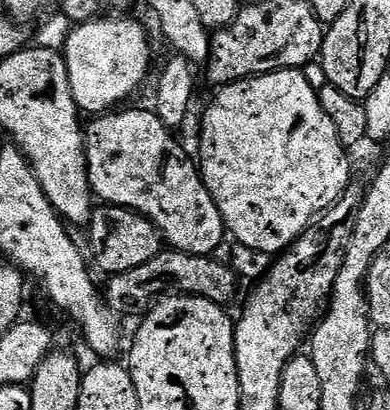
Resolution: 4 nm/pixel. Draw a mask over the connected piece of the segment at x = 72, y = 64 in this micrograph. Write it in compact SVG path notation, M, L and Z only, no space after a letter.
M105 17L73 26L63 47L62 54L66 61L74 101L81 112L89 111L89 116L96 117L119 108L123 104L120 102L130 98L143 85L144 78L148 75L148 62L152 59L152 51L148 48L148 35L138 20L128 18L132 17Z

